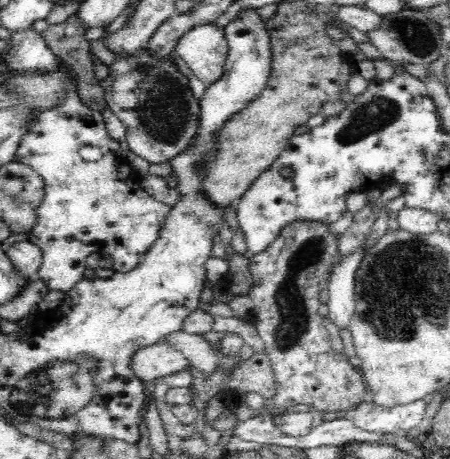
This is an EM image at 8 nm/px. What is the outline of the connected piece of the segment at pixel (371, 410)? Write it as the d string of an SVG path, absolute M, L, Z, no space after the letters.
M368 397L351 412L349 419L355 426L373 434L393 434L399 430L410 431L420 425L427 405L423 399L415 402L383 407L375 405Z

